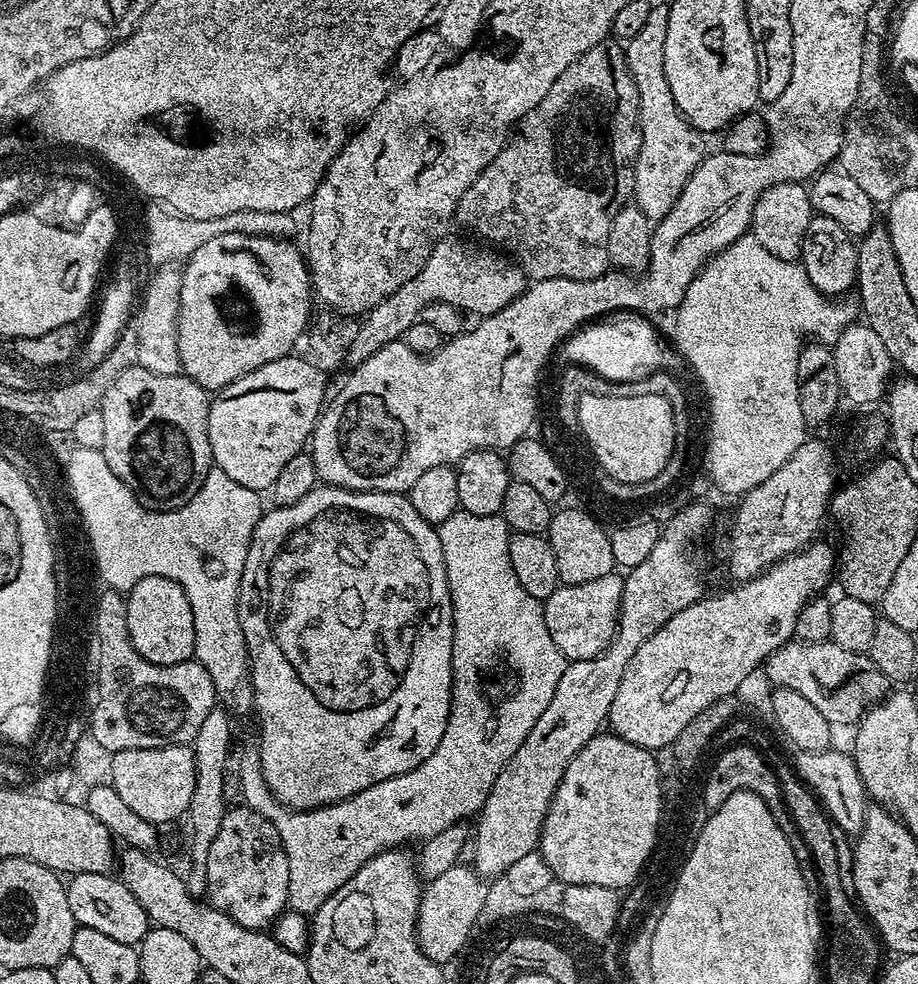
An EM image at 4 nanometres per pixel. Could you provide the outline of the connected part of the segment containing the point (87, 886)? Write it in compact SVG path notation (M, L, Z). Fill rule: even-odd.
M77 872L67 881L68 901L70 902L70 914L74 914L77 925L81 928L93 928L101 934L106 934L117 942L139 945L150 927L150 921L146 910L142 908L142 902L134 898L134 894L124 881L115 875L106 872Z

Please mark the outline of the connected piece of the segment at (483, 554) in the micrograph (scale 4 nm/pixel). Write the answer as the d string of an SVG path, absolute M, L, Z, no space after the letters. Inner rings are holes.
M458 510L438 525L438 531L442 542L448 589L452 595L452 709L450 710L450 718L446 722L446 734L442 734L442 742L438 742L438 750L434 750L434 754L430 754L430 758L426 758L426 762L422 762L406 774L391 776L390 779L371 784L366 790L362 790L345 800L340 800L336 804L328 804L324 808L311 810L293 810L281 804L266 786L264 775L260 772L260 765L255 759L246 761L244 769L240 772L240 792L244 795L243 803L268 819L276 827L284 843L286 858L290 862L288 908L291 911L301 914L316 912L322 906L322 902L326 902L326 898L330 894L334 894L334 890L341 888L360 867L377 856L378 853L399 849L404 846L407 840L426 841L442 830L446 830L452 824L467 821L469 819L467 816L475 817L484 807L486 798L490 794L490 786L494 786L494 778L498 778L498 774L506 766L506 762L510 762L510 758L514 758L518 746L522 746L522 742L526 742L526 734L530 734L530 730L534 730L534 722L538 722L538 718L542 718L542 710L546 710L546 706L550 706L550 698L554 698L554 690L558 690L558 680L562 678L566 661L558 650L558 646L554 646L554 638L550 638L550 630L546 630L543 603L535 600L530 594L526 594L526 590L522 590L518 577L514 575L514 566L510 566L510 554L508 553L510 529L503 516L483 516L482 514L470 514Z

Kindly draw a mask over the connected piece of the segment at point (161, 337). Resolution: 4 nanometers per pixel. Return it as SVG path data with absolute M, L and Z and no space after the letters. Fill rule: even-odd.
M160 266L155 269L148 289L143 289L142 299L138 304L138 311L134 316L134 323L138 330L138 358L139 367L150 370L154 374L181 375L180 359L178 358L178 338L176 337L176 323L180 317L180 274L181 269L176 266Z

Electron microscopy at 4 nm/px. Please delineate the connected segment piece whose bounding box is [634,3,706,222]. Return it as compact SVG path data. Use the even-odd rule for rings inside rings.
M657 3L650 10L650 18L638 30L640 36L640 149L636 169L640 172L640 193L634 197L634 205L651 222L658 222L670 214L674 202L682 194L690 174L706 155L705 137L693 128L692 123L678 110L674 94L670 94L670 82L666 82L666 26L667 3Z

